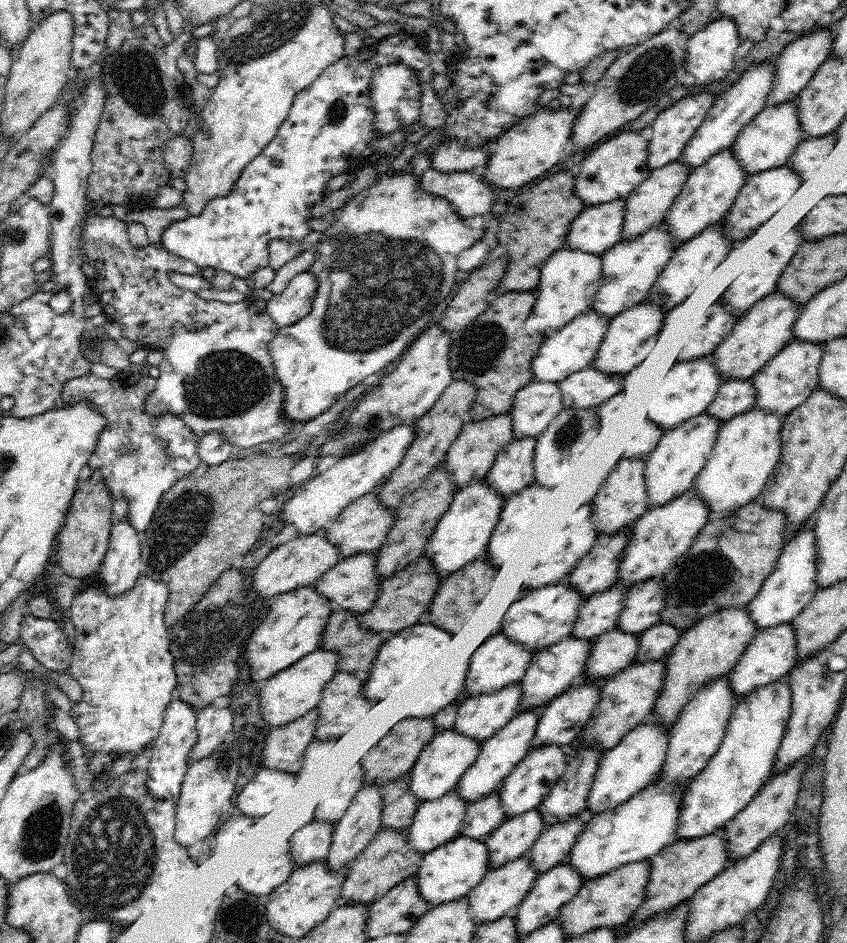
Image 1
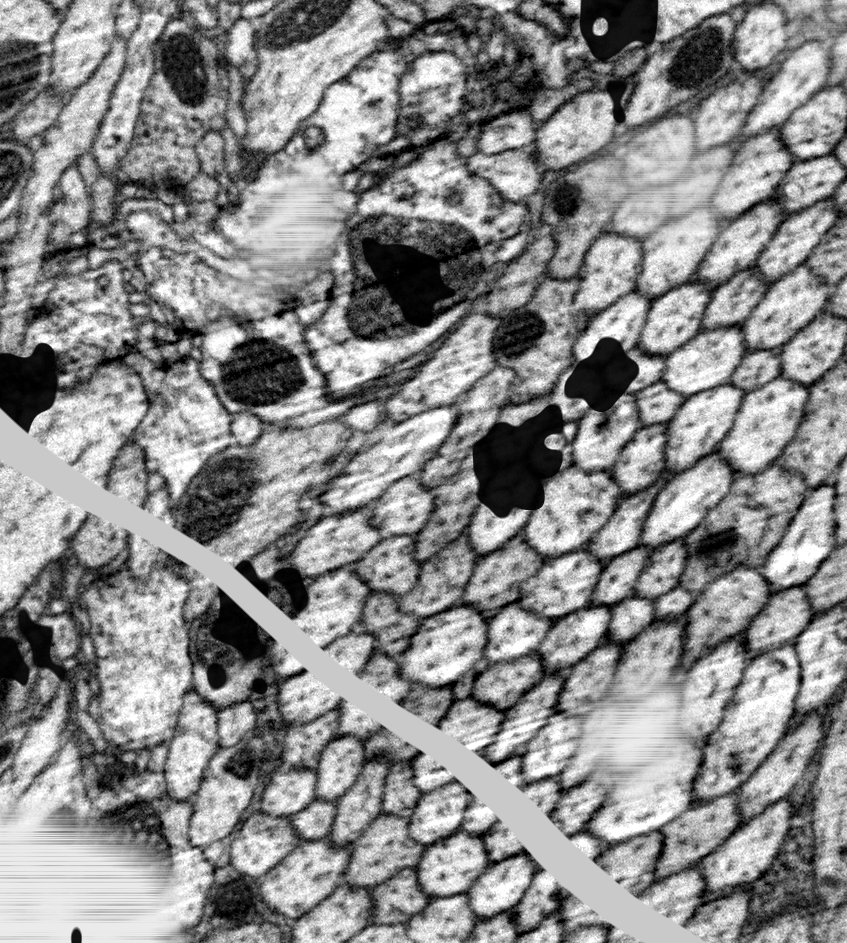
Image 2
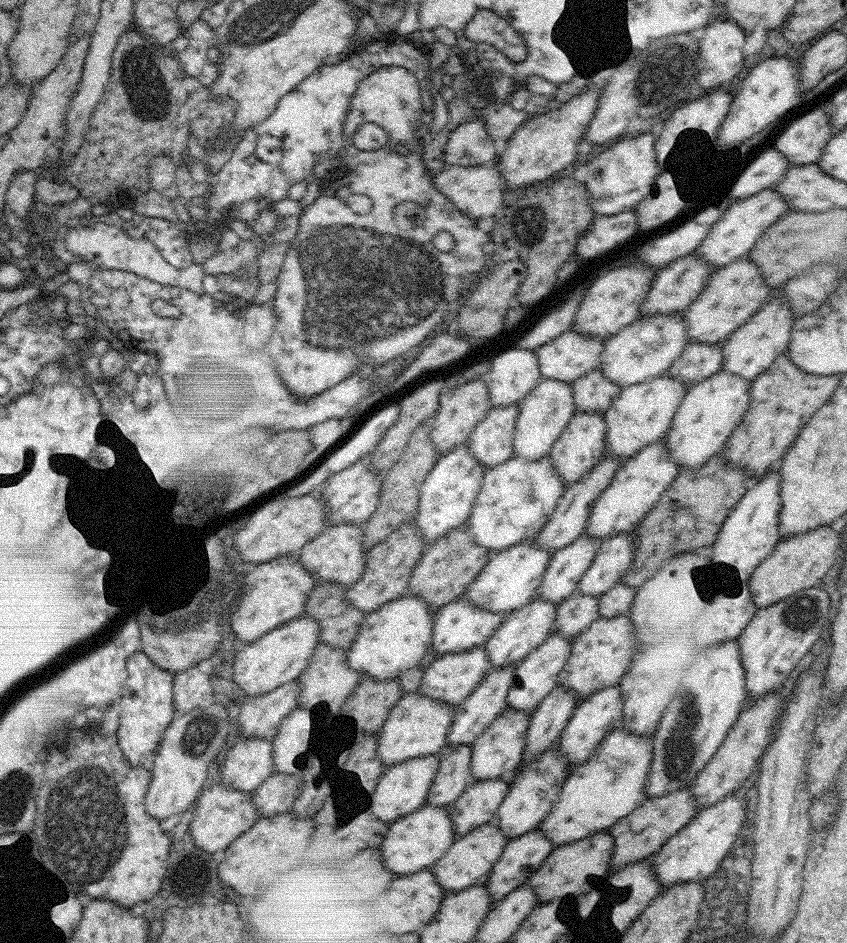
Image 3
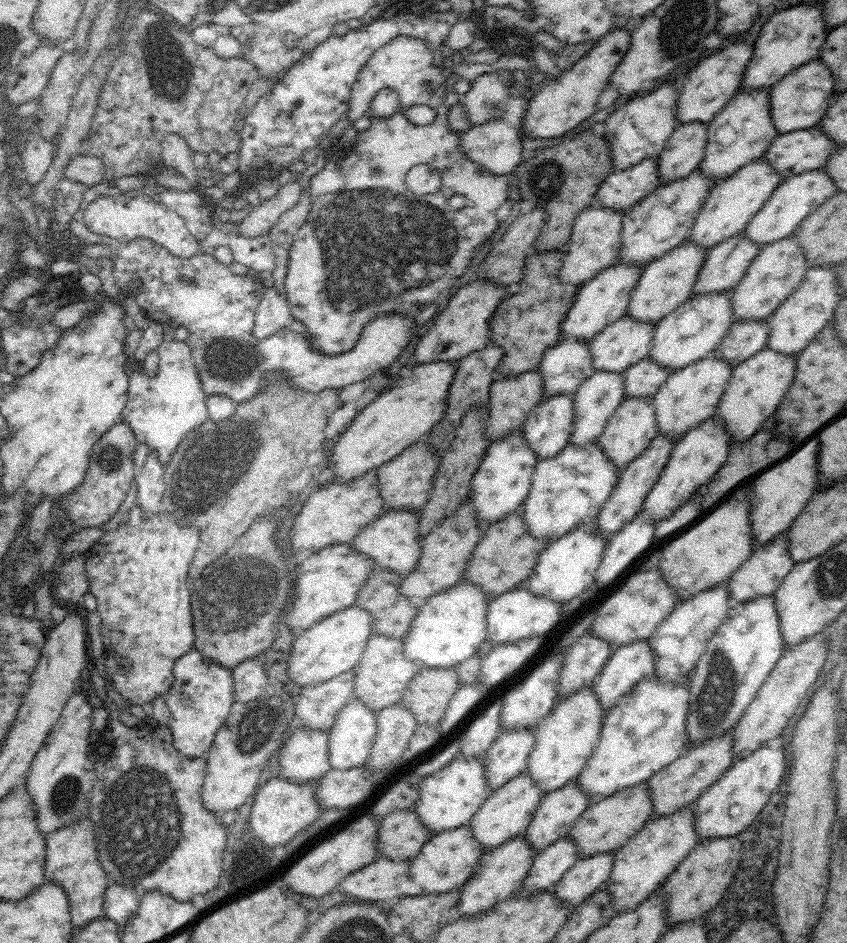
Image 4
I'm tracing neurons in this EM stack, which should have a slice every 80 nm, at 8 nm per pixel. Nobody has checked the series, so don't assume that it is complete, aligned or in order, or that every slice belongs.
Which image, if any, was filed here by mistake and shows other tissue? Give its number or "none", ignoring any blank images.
none

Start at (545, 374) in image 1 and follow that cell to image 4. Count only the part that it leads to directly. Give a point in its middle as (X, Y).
(600, 302)

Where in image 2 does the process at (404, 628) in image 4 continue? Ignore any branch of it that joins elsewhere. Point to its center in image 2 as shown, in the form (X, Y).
(393, 631)

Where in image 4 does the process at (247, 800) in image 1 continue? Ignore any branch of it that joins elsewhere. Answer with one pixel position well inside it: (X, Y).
(306, 754)

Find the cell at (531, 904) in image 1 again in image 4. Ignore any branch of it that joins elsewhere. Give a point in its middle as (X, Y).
(560, 809)

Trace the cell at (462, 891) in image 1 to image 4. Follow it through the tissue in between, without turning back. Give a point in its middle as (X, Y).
(448, 800)

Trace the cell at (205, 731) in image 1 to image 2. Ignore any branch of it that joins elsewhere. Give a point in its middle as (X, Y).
(237, 724)

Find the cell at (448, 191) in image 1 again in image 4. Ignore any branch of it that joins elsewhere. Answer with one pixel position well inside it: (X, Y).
(496, 146)

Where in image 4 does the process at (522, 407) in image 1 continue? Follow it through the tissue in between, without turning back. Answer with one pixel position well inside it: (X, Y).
(564, 369)

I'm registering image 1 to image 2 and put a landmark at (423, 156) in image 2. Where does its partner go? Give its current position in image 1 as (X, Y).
(389, 164)

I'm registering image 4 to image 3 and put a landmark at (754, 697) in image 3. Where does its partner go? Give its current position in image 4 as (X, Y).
(784, 661)

